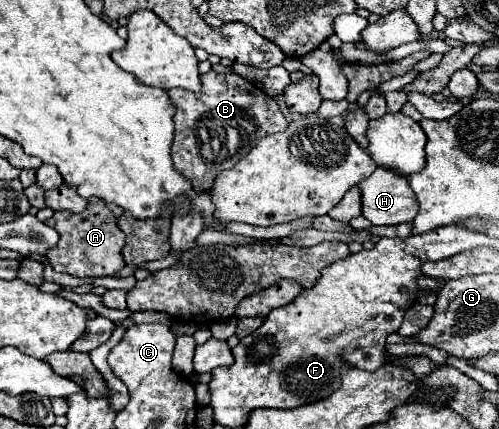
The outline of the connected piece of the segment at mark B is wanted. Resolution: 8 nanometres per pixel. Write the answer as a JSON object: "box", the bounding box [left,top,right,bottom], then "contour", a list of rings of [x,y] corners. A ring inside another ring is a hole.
{"box":[169,71,287,191],"contour":[[[209,71],[209,73],[201,75],[201,83],[203,83],[203,87],[197,93],[191,93],[191,91],[185,91],[185,89],[171,89],[169,91],[169,97],[173,99],[175,109],[177,109],[175,117],[173,117],[175,137],[173,137],[171,157],[173,157],[173,163],[177,165],[177,169],[193,183],[195,189],[209,191],[213,187],[215,177],[221,171],[233,169],[265,135],[285,131],[287,121],[285,121],[275,99],[267,97],[261,91],[253,91],[253,87],[235,73],[223,75],[223,73]]]}

